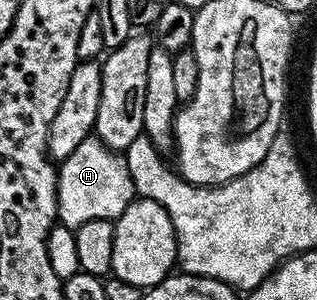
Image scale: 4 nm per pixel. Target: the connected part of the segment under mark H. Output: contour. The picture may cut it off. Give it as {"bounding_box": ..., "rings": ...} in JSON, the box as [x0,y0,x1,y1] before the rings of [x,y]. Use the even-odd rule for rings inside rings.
{"bounding_box":[57,135,136,231],"rings":[[[94,135],[85,138],[81,147],[77,147],[73,155],[69,155],[61,162],[57,172],[59,174],[57,221],[72,231],[78,229],[81,223],[89,223],[89,219],[111,221],[120,217],[125,207],[129,207],[129,203],[136,200],[135,184],[129,175],[126,156],[103,144]]]}

